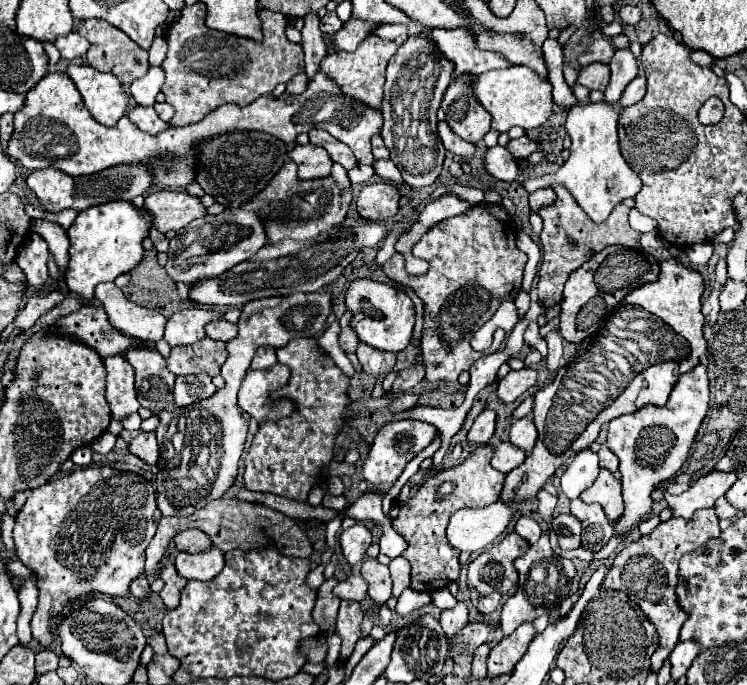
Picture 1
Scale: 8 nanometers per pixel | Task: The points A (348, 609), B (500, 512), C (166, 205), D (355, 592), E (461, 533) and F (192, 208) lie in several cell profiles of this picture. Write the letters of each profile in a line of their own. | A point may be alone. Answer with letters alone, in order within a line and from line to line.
A
B E
C F
D

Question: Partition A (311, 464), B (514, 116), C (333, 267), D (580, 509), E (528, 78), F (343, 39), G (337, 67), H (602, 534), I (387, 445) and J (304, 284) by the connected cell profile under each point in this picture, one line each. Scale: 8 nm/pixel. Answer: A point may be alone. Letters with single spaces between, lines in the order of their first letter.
A
B E
C J
D H
F
G
I

